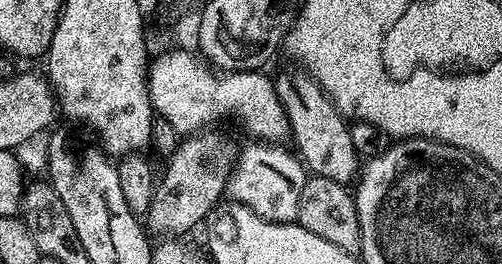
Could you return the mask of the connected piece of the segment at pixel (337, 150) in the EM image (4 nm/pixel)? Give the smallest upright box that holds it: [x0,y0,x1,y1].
[274,71,360,185]

